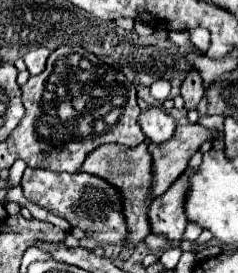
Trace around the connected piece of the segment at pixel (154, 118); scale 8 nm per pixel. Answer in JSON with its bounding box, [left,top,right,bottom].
[140,108,176,144]

